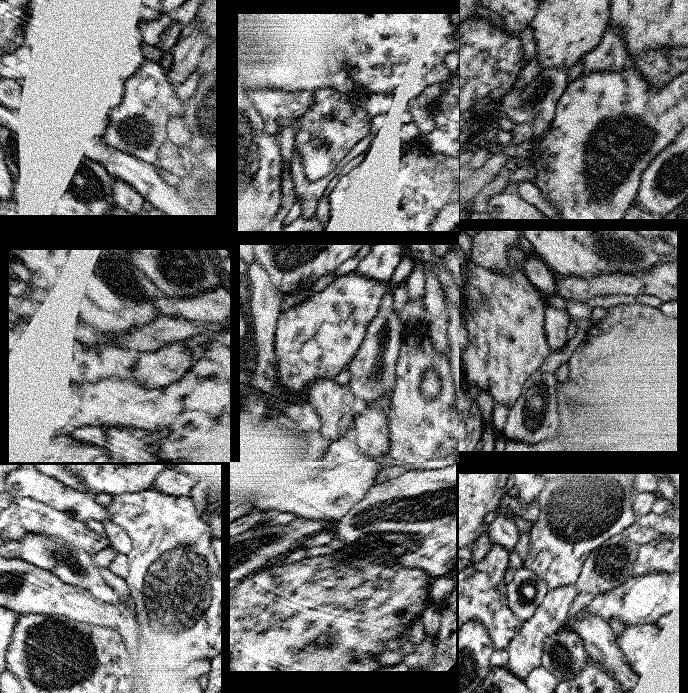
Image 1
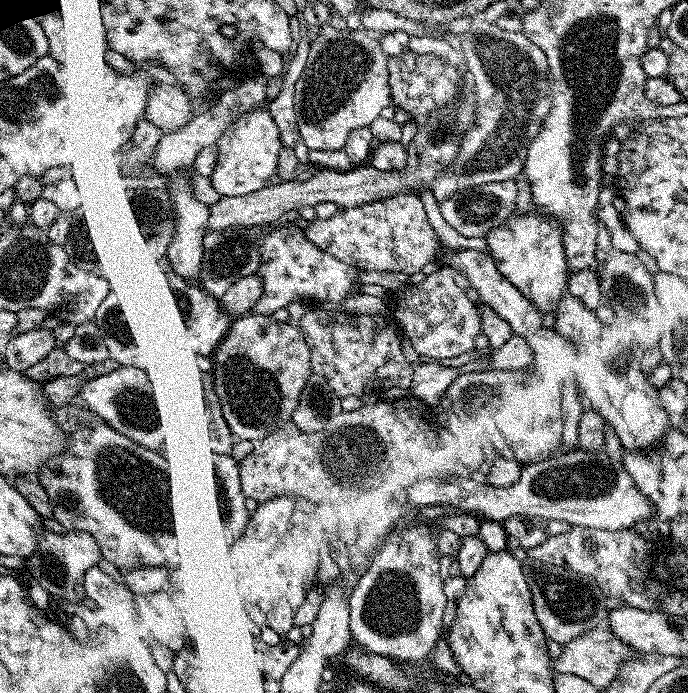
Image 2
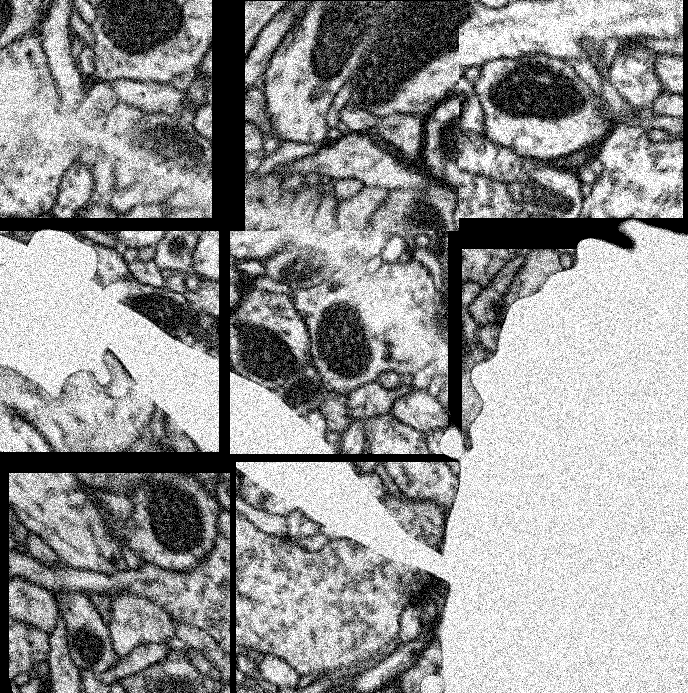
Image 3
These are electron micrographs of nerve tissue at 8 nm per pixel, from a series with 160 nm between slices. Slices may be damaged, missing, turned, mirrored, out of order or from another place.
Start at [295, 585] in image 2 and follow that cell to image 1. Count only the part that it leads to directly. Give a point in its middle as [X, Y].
[26, 515]

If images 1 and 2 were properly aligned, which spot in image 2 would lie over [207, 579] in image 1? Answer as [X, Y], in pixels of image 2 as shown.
[342, 417]

